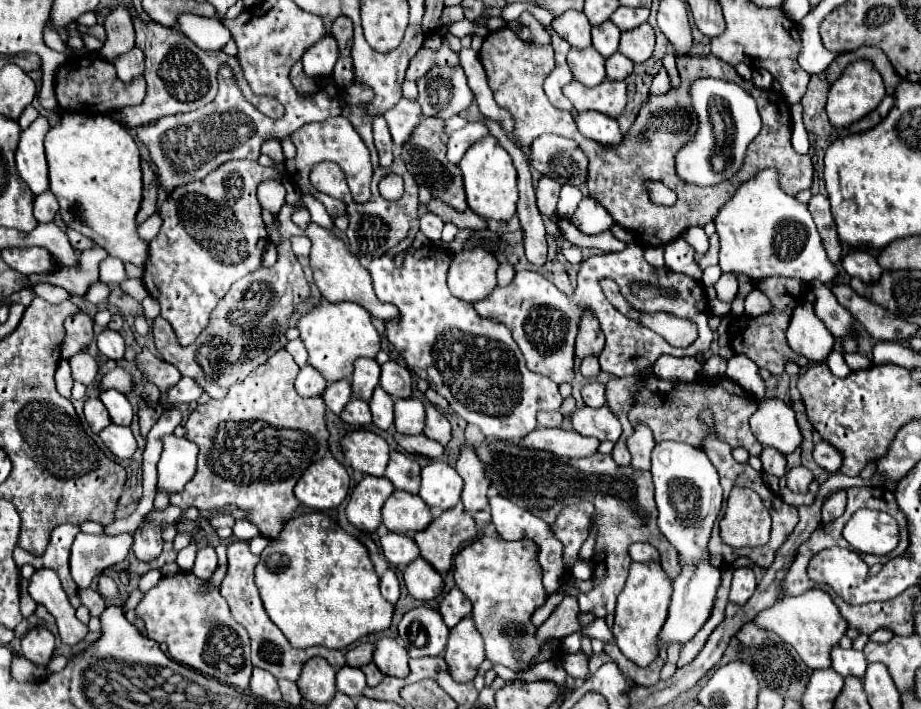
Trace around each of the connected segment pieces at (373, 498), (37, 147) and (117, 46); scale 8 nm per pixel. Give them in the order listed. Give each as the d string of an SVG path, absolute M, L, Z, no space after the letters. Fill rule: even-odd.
M365 475L351 491L345 509L349 523L363 533L377 531L381 525L381 509L391 493L393 485L385 477Z
M37 117L29 129L21 133L21 141L17 147L17 171L19 177L29 185L29 189L39 195L49 189L49 169L43 151L43 139L49 131L49 123L45 117Z
M125 5L115 7L115 11L111 11L105 17L105 31L107 31L107 39L103 49L99 51L105 61L113 63L117 57L129 53L135 47L135 31L131 23L131 13Z

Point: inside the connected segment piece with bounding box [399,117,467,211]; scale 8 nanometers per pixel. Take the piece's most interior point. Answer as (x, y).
(424, 152)

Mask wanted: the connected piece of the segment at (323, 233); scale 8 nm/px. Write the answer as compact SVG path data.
M311 223L309 229L305 231L305 235L311 239L311 269L313 269L313 277L315 283L321 291L321 295L331 301L331 303L341 303L341 301L351 301L361 305L363 309L367 309L371 313L371 317L381 319L383 323L389 321L397 321L399 319L399 311L395 309L395 305L389 303L381 303L373 291L373 281L369 277L369 271L365 267L361 267L359 259L345 247L345 243L331 231Z

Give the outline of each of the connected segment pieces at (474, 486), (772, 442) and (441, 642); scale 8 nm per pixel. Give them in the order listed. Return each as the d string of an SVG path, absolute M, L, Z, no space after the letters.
M469 445L463 447L455 469L465 481L465 487L461 493L461 501L465 505L465 511L477 513L477 511L487 509L489 479L485 477L485 465L481 465L481 461L477 459L477 455L473 453L473 449Z
M761 399L757 411L751 415L751 431L761 445L777 447L781 453L793 453L801 445L801 433L795 421L795 411L781 399Z
M417 607L403 615L399 623L399 639L409 651L409 657L443 655L449 629L437 609Z

